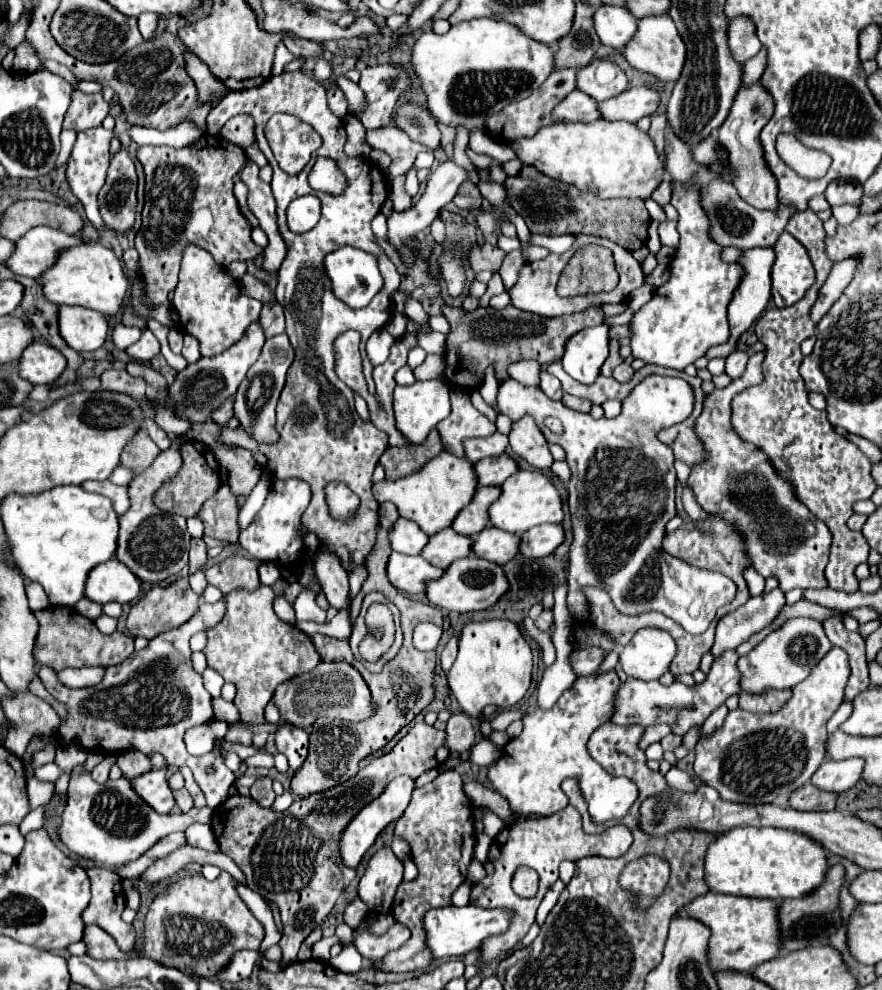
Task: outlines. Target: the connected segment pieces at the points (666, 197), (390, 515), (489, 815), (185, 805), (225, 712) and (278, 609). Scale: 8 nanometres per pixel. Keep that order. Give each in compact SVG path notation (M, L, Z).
M665 175L665 179L661 181L661 185L653 191L653 195L651 195L659 205L665 205L665 203L669 203L671 201L671 181L669 181L669 177Z
M381 503L379 505L379 523L389 529L393 525L393 519L397 519L397 507L393 507L393 503Z
M486 808L483 814L483 823L486 825L486 834L492 839L495 839L505 825L501 819L489 809Z
M187 789L173 791L173 797L175 797L175 803L177 803L177 807L179 807L183 813L187 813L187 811L193 807L193 799L191 799L191 795L187 793Z
M223 697L213 699L213 711L215 711L215 719L219 719L219 721L227 721L227 723L237 721L237 707L233 703L225 701Z
M279 595L279 597L275 599L275 613L277 613L285 623L295 625L295 611L293 611L293 605L291 605L283 595Z

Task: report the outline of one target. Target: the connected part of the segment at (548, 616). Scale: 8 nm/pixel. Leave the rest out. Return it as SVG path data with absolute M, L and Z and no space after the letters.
M545 609L545 611L537 617L535 627L541 629L541 631L549 631L551 625L553 625L553 609Z

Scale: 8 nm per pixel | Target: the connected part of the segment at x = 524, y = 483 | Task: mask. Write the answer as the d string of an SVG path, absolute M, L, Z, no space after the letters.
M517 471L517 475L511 475L501 485L501 495L497 501L489 505L489 523L497 529L509 531L509 533L523 533L535 525L543 523L561 523L563 511L561 511L561 499L557 487L551 483L551 479L537 471Z

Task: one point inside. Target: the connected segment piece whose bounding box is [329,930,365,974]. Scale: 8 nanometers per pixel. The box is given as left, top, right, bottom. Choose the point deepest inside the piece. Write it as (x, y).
(348, 960)

